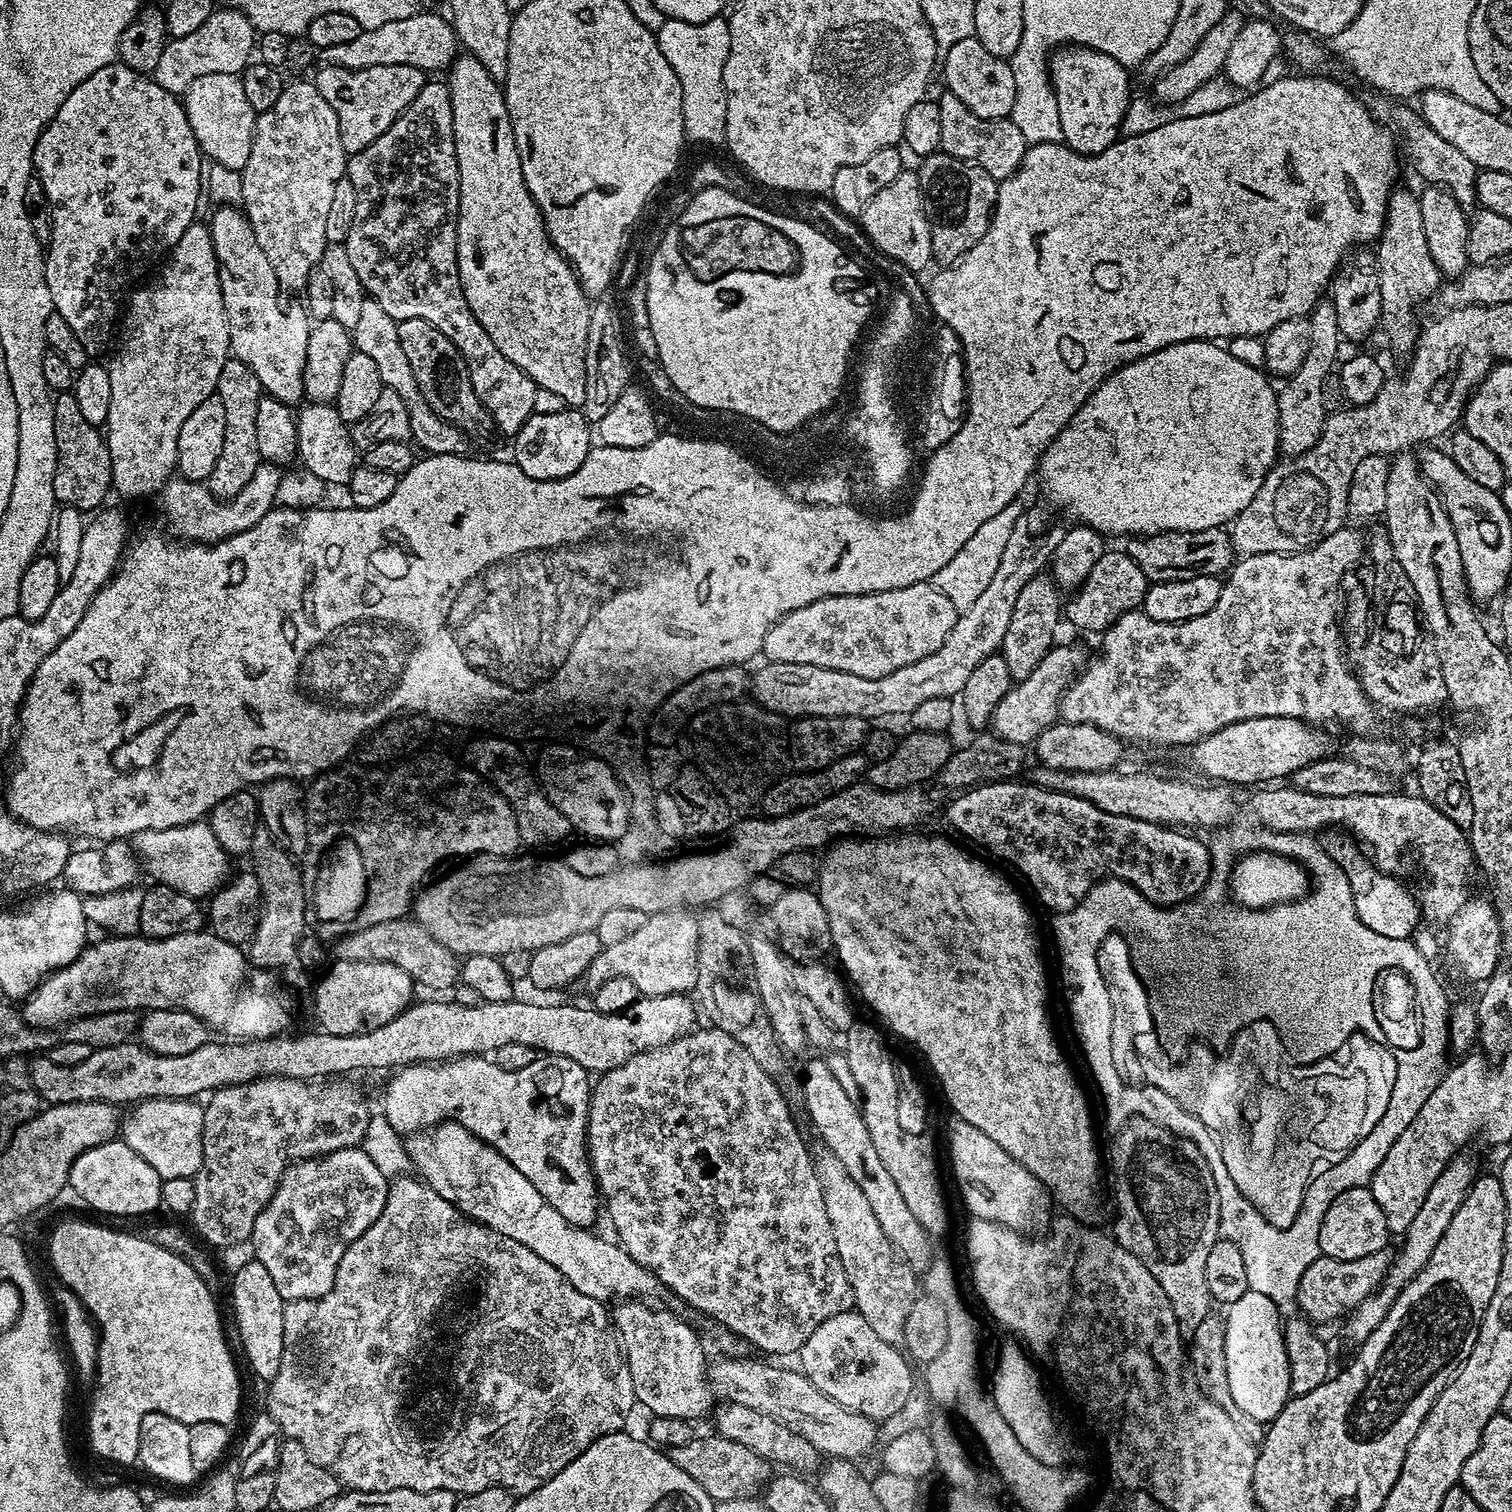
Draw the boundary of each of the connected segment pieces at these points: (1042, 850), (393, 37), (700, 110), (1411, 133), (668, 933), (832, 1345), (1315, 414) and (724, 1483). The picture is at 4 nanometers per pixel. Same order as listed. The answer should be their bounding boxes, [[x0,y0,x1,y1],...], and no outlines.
[[948,778,1212,913],[322,10,458,74],[654,18,730,144],[1392,108,1477,210],[586,914,698,996],[798,1310,914,1420],[1276,299,1342,458],[671,1434,769,1502]]

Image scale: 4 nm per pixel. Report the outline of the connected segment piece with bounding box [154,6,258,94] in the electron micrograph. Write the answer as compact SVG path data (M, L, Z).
M217 7L216 11L194 30L194 34L186 34L169 39L162 50L162 58L158 58L158 66L154 79L158 86L167 92L183 94L202 74L230 74L239 76L250 63L258 33L248 21L248 15L237 8Z

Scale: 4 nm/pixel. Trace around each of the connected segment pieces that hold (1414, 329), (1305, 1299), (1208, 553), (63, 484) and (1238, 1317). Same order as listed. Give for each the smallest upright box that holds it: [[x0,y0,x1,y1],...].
[[1374,191,1442,353],[1295,1251,1390,1321],[1127,528,1234,582],[52,391,112,510],[1222,1290,1294,1422]]

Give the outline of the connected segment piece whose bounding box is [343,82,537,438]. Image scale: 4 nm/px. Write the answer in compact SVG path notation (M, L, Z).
M425 82L422 90L418 90L418 98L414 98L414 102L410 102L410 106L406 106L403 114L390 126L390 130L386 130L386 134L382 134L374 142L370 142L370 146L366 146L361 152L351 153L347 157L346 178L354 186L356 201L354 202L354 222L350 226L350 234L344 239L343 246L350 254L350 262L354 266L354 271L358 273L358 278L362 282L365 293L371 299L376 300L378 306L382 306L382 310L386 310L386 314L390 314L390 318L394 318L398 322L406 318L422 318L426 322L430 322L430 326L442 330L442 334L446 334L446 338L450 338L450 342L454 342L454 346L458 346L458 350L466 362L466 370L470 374L474 394L478 394L482 406L486 406L486 410L492 415L493 425L497 429L501 428L508 435L508 438L515 437L516 432L524 424L526 418L530 418L534 412L534 390L537 386L527 374L522 370L518 370L518 366L514 366L514 362L510 362L510 358L506 358L506 354L502 354L502 350L498 350L498 346L494 346L494 342L490 342L490 334L486 334L486 330L482 330L482 322L478 322L478 318L474 318L474 314L468 309L466 294L462 290L462 282L458 274L458 254L456 253L460 175L458 174L458 162L454 150L452 102L447 83L432 84L432 82Z

